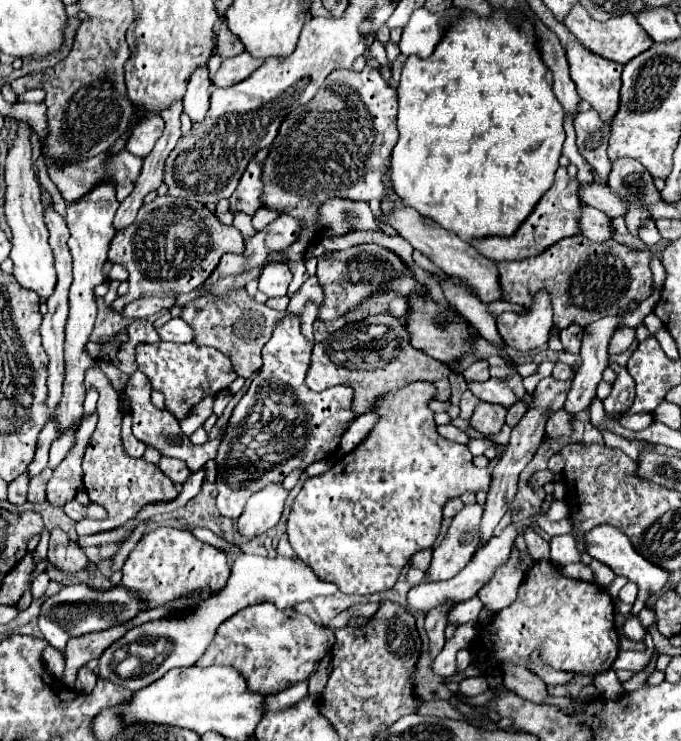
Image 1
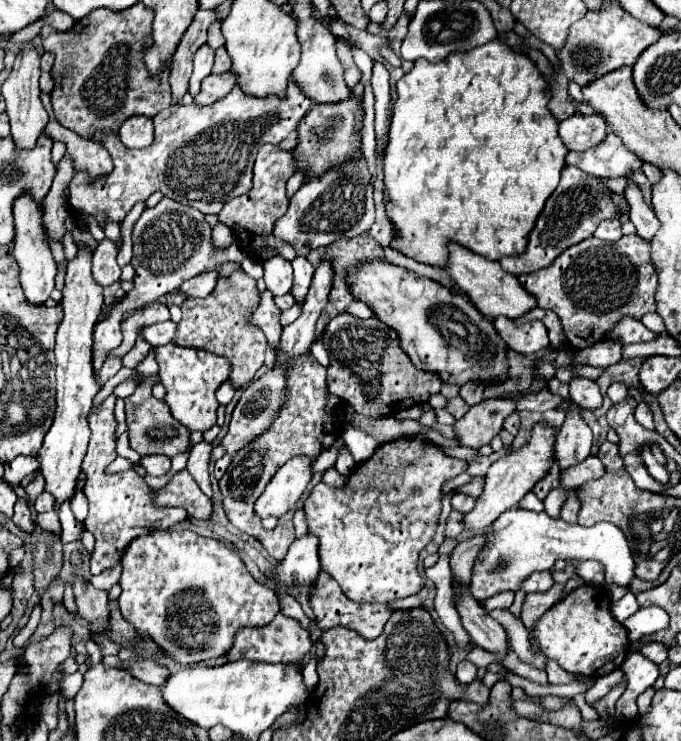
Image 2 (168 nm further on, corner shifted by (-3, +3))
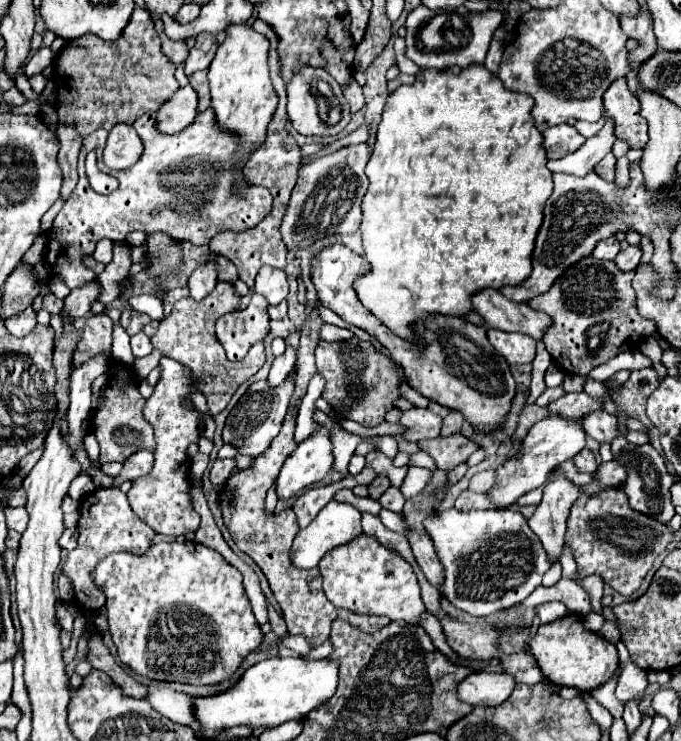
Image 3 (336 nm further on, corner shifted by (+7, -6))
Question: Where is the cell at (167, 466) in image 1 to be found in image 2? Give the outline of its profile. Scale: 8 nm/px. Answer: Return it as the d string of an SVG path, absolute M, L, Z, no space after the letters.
M147 455L147 457L141 457L139 465L147 471L147 475L161 477L171 469L171 459L163 455Z

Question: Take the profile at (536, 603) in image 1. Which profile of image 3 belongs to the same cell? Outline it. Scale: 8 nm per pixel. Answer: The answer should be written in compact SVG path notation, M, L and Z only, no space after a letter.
M567 614L559 620L543 624L531 640L531 650L549 682L557 686L573 686L583 692L591 692L593 688L605 684L619 666L615 644L605 640L601 634L587 630L581 614Z

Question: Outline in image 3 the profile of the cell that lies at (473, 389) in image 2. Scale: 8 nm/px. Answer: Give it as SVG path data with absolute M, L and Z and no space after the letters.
M451 410L445 418L443 418L443 428L441 428L441 436L451 436L455 432L461 430L465 422L465 416L459 410Z

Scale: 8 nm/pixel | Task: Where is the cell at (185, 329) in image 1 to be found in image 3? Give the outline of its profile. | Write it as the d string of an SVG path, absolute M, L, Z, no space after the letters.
M143 332L131 336L131 348L133 348L133 356L147 356L153 352L153 344L149 336L145 336Z

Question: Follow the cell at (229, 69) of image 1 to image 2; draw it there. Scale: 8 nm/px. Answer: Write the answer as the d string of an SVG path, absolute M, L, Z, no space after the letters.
M231 73L223 75L209 75L201 81L201 91L195 95L195 105L211 105L219 99L223 99L231 89L235 87L235 81L231 81Z

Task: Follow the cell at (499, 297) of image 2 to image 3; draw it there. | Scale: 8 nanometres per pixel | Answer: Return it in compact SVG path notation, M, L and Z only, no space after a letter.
M485 288L479 290L479 294L473 294L471 304L489 328L529 334L535 340L541 340L545 328L551 324L551 318L545 312L529 308L525 302L507 300L499 290L493 288Z

